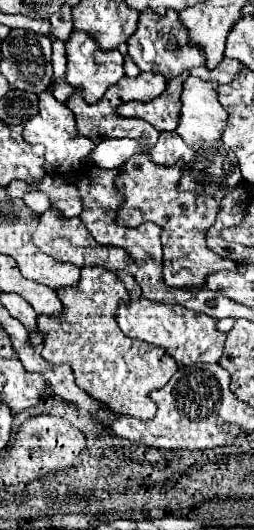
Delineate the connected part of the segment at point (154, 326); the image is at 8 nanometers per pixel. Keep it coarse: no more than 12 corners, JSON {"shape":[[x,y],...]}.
{"shape":[[126,271],[116,321],[180,365],[218,363],[216,319],[154,303]]}

